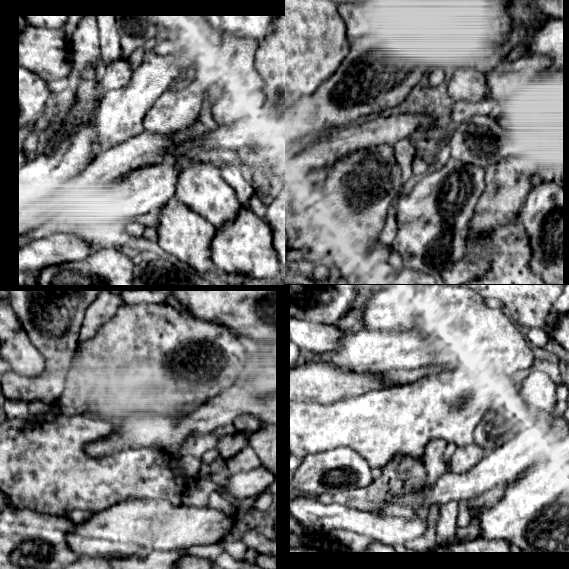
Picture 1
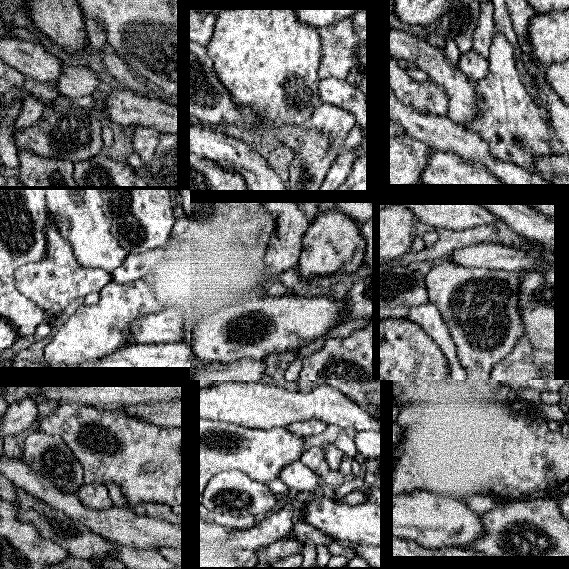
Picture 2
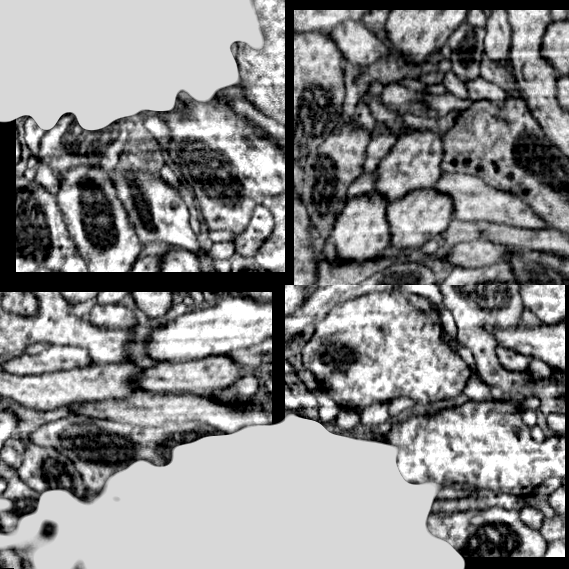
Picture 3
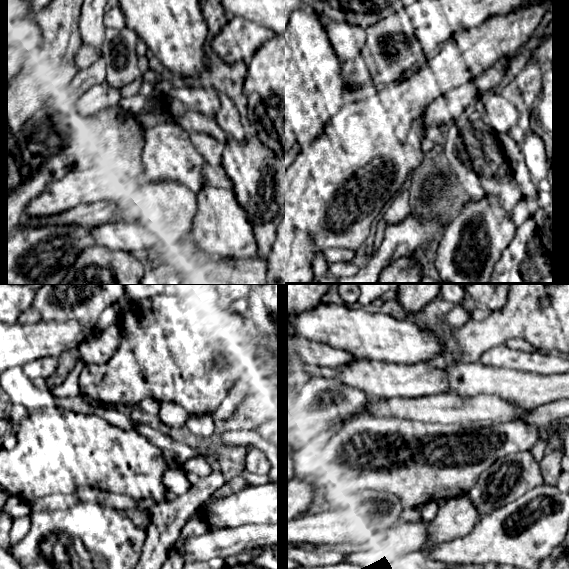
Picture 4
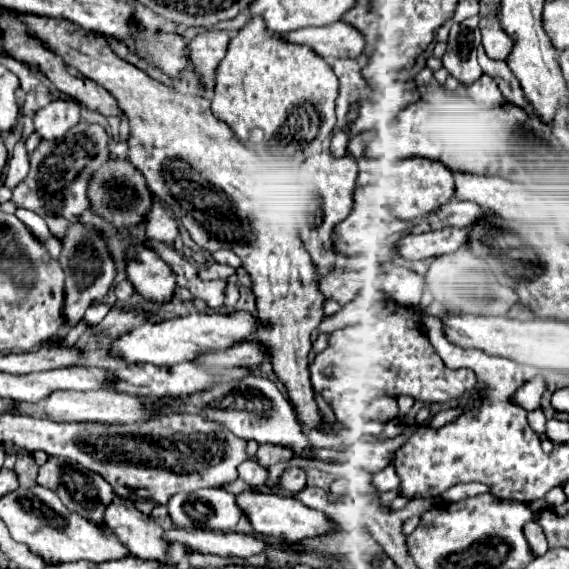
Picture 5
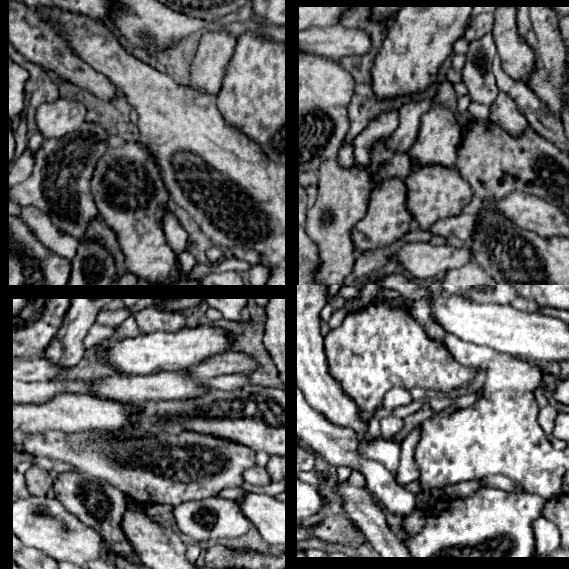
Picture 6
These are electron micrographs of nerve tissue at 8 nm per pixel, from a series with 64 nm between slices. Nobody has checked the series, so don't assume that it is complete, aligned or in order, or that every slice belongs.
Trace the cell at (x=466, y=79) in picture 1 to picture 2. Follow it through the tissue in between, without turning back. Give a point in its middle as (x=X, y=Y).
(x=75, y=81)

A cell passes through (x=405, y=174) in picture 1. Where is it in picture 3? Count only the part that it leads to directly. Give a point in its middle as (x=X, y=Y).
(x=157, y=126)

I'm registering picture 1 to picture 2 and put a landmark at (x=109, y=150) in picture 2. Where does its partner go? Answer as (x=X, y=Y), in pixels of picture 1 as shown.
(x=446, y=162)

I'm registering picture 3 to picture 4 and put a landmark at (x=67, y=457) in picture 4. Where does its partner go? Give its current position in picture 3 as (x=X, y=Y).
(x=483, y=452)

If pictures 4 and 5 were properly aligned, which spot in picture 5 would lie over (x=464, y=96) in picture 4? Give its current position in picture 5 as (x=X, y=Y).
(x=92, y=98)

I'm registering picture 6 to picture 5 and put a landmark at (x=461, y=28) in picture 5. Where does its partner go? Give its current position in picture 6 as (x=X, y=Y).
(x=475, y=42)

